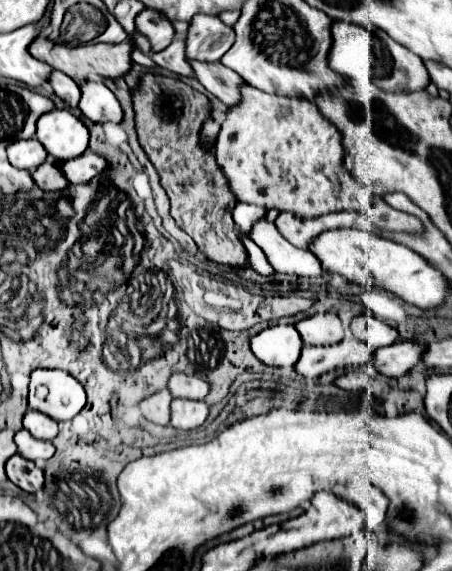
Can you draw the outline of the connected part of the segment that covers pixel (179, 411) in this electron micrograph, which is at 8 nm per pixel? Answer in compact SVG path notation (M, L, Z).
M173 399L171 403L171 425L175 429L197 429L205 423L209 407L205 401Z

